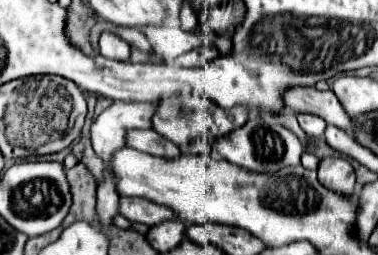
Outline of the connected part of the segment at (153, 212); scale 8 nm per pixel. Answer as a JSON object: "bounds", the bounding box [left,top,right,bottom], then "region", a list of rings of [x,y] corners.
{"bounds":[119,197,177,227],"region":[[[121,197],[119,209],[121,209],[121,215],[127,217],[129,221],[145,223],[149,227],[177,217],[173,209],[169,209],[165,205],[157,205],[147,199],[139,199],[139,197]]]}

